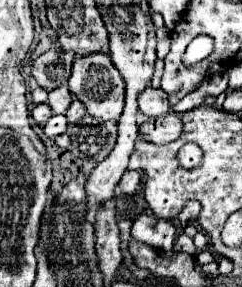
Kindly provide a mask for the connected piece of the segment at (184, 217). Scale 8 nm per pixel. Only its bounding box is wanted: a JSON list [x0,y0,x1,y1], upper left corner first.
[178,201,200,223]

